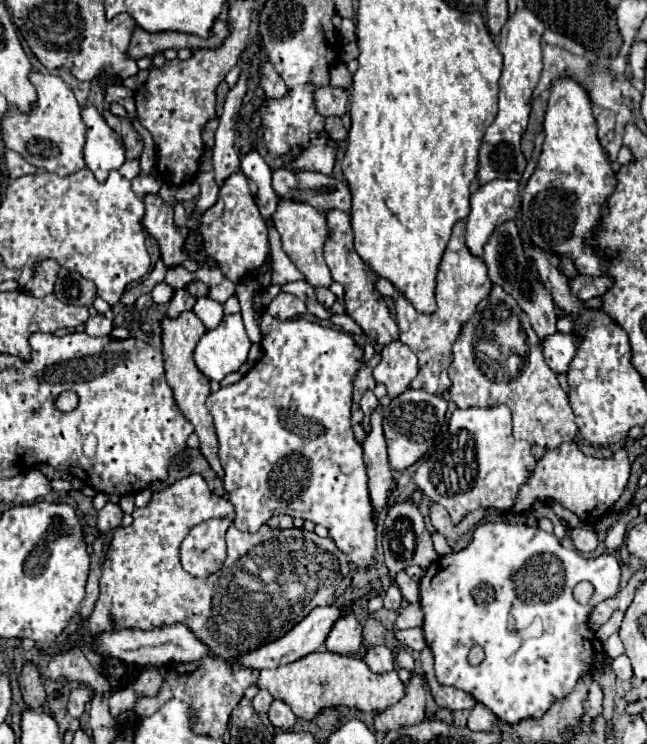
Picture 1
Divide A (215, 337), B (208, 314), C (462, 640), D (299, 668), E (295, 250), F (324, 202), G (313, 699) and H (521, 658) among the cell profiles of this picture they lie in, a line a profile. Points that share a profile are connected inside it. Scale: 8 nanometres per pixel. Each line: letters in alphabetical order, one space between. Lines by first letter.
A
B
C H
D G
E
F

